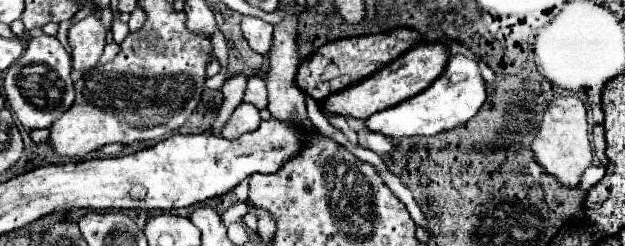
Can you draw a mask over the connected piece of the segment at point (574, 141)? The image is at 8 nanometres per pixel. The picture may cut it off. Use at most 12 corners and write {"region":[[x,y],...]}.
{"region":[[552,100],[532,142],[536,162],[578,186],[592,162],[586,106]]}

